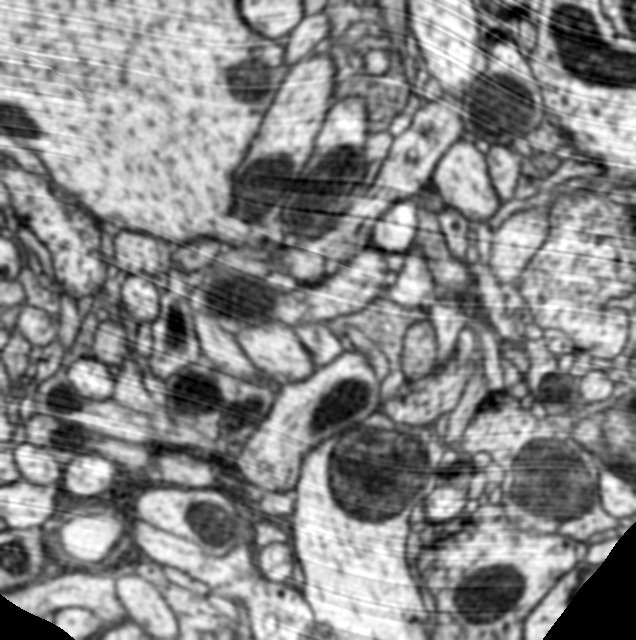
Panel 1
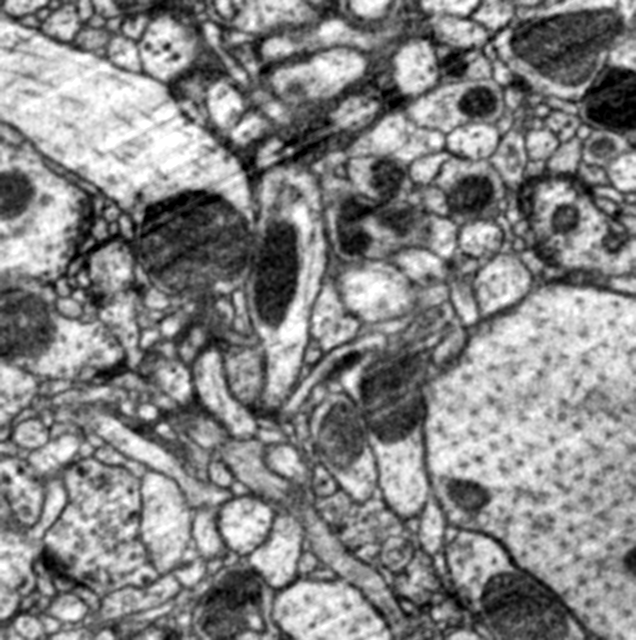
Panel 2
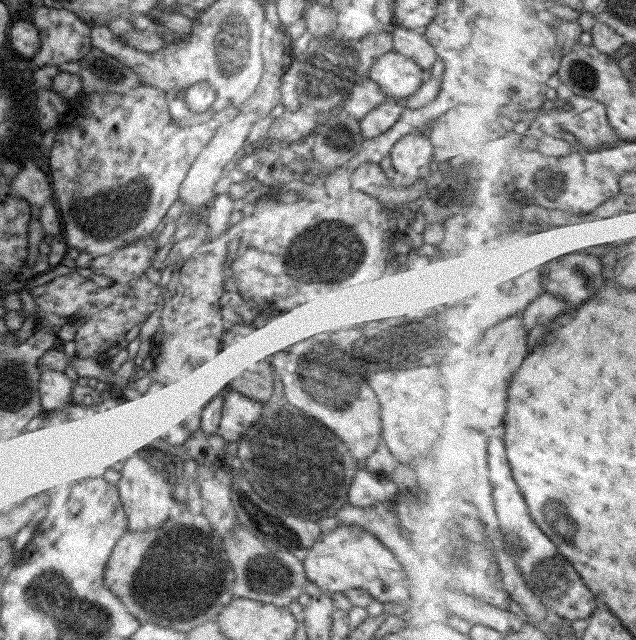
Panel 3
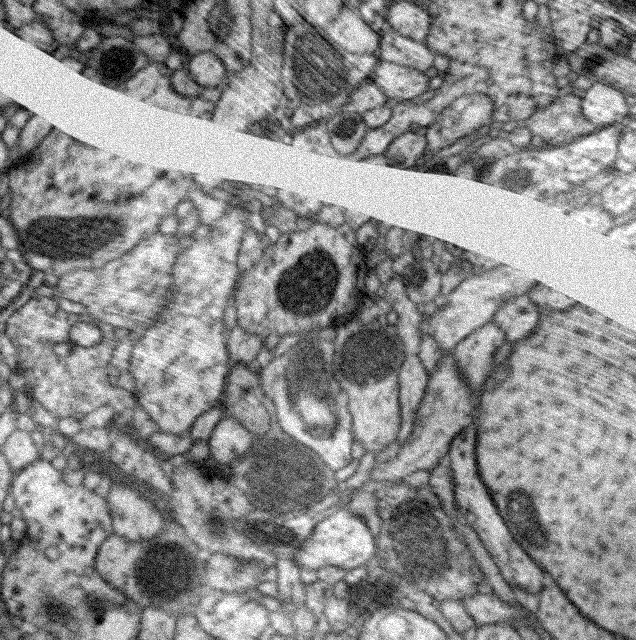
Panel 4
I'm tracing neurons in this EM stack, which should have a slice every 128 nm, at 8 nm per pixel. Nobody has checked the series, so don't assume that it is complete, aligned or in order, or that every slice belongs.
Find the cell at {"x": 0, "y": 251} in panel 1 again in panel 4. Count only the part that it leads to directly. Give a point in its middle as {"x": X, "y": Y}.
{"x": 604, "y": 105}

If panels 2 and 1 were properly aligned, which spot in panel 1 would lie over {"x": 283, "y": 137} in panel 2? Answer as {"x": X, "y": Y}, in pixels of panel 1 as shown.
{"x": 252, "y": 496}

